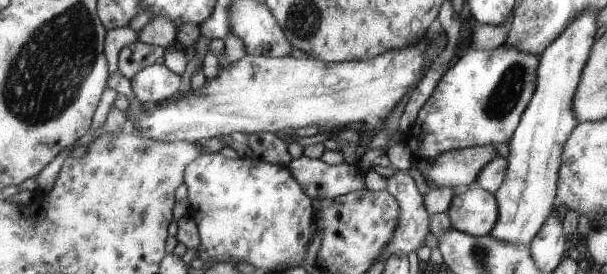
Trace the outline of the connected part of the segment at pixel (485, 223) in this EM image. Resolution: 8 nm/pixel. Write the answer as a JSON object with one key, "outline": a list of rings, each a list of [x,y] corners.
{"outline":[[[475,185],[456,194],[446,213],[454,230],[477,237],[492,233],[500,207],[495,194]]]}

